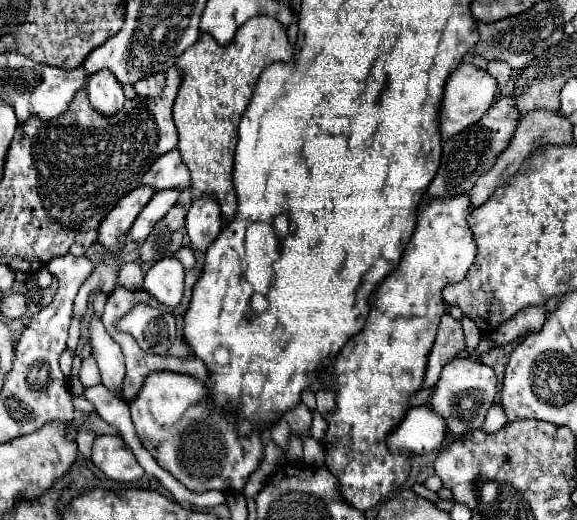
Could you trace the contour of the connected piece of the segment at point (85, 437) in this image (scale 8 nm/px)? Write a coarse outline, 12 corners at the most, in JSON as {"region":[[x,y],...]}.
{"region":[[79,430],[77,446],[85,458],[91,456],[95,434]]}

